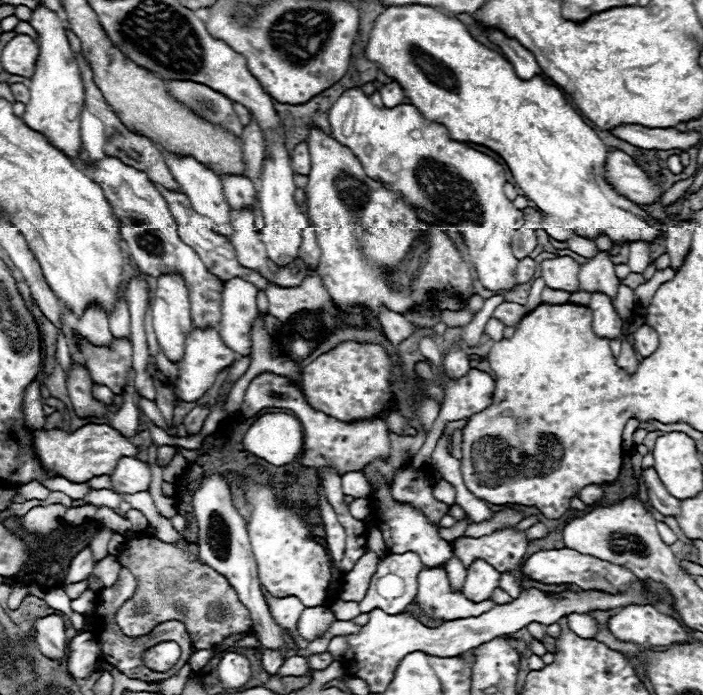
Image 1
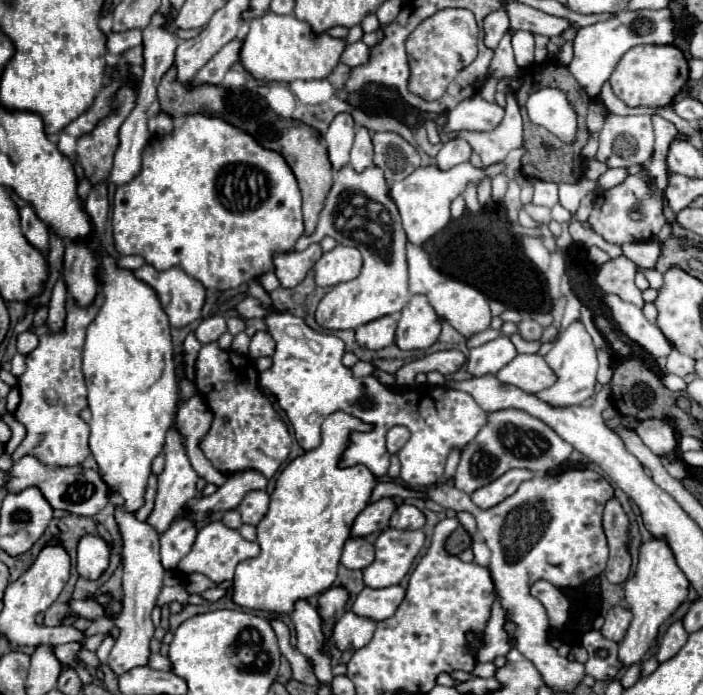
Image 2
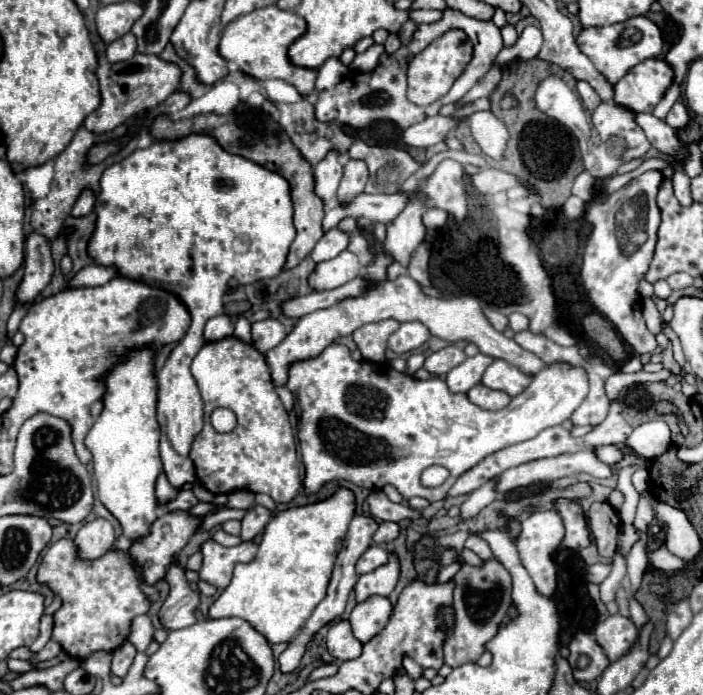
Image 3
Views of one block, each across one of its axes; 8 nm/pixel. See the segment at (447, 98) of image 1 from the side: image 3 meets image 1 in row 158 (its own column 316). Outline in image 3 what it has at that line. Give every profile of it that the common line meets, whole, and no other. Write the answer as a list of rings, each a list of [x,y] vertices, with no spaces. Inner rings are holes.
[[[340,488],[334,496],[330,496],[324,502],[288,508],[284,512],[278,512],[266,526],[262,534],[262,542],[258,546],[258,554],[250,564],[238,564],[234,568],[232,582],[228,588],[216,598],[216,602],[208,610],[208,618],[226,618],[236,616],[252,624],[256,632],[260,632],[268,644],[282,644],[290,642],[296,632],[304,626],[304,622],[310,618],[312,610],[320,604],[320,600],[326,596],[326,588],[332,576],[336,554],[342,546],[342,540],[346,536],[348,524],[354,518],[354,494],[346,488]]]

